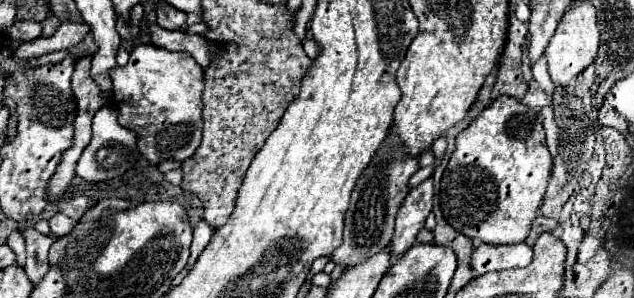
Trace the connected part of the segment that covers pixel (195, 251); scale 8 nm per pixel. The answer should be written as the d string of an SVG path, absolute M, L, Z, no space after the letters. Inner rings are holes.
M199 219L199 221L195 223L195 227L193 227L193 243L191 243L190 257L187 262L189 270L191 270L195 264L199 253L201 253L201 251L205 249L205 245L209 243L211 235L213 235L213 229L209 227L209 223L203 221L203 219Z

